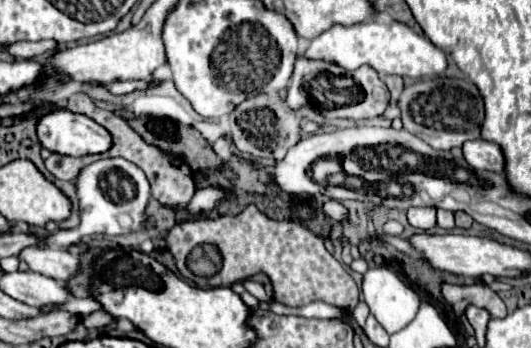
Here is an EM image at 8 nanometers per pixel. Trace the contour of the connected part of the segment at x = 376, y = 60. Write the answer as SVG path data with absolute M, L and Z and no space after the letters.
M365 21L351 27L333 25L323 35L311 41L309 49L305 51L305 57L333 61L349 71L361 65L369 65L383 75L401 75L413 79L441 75L447 69L445 51L435 47L425 35L415 33L411 27L399 21Z

